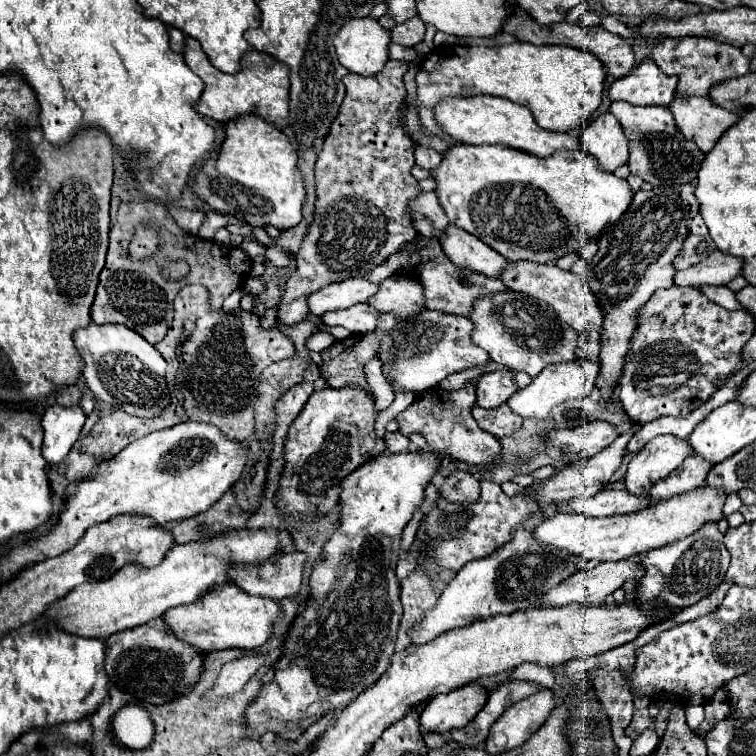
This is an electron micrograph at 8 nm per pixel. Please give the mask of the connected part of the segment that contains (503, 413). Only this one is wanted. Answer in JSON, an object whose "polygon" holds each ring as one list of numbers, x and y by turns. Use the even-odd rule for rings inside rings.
{"polygon":[[501,404,499,408,493,410,485,410,479,406,471,408,473,418,477,420,477,424,493,434,495,438,503,438,503,436,511,436,513,432,517,432,523,424,523,418,519,414,515,414,507,404]]}

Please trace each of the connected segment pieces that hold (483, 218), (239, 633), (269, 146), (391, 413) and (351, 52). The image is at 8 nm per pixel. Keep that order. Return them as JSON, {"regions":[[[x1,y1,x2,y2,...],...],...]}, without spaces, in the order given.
{"regions":[[[459,142,449,146,441,164,431,170,431,178,437,182,435,192,451,224,465,228,507,260,531,260,539,264,559,260,569,252,579,252,579,248,597,238,607,224,617,222,633,198,629,184,615,174,609,176,609,172,601,172,597,160,583,148,557,150,547,158,539,158,509,146,469,146]],[[219,584,213,586,207,594,187,606,169,608,163,614,171,632,193,646,199,652,211,650,227,650,227,648,257,648,267,642,273,630,273,622,279,616,277,602,271,598,249,596,247,592,239,590,235,584]],[[249,114,225,124,221,150,195,174,193,192,221,214,231,214,251,226,271,224,279,230,301,222,301,206,305,200,295,146,283,130]],[[403,392,403,394,395,394,395,400,393,400,393,404,387,408,387,410,383,410,379,416,377,416,377,422,375,422,375,432,378,437,383,438,386,433,386,425,389,420,393,420,399,412,403,412,403,408,405,406,409,406,411,402,415,400,415,394,411,394,411,392]],[[371,16,353,18,335,34,333,44,339,62,349,72,373,76,379,74,389,60,391,34]]]}

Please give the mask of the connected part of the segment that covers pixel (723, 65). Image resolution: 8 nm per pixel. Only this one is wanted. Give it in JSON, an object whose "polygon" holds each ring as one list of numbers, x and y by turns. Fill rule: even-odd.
{"polygon":[[685,36,685,38,665,38,659,40,651,50,651,60,665,72,667,76,677,76,677,94,685,96,703,96,709,98,709,90,717,84,723,84,731,78,739,78,749,74,749,58,731,44,717,42,713,38,701,36]]}

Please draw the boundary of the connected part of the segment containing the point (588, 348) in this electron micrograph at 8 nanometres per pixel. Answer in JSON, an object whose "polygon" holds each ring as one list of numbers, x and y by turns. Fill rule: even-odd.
{"polygon":[[581,340,575,354,577,354,577,358,599,360,599,342,597,340]]}

